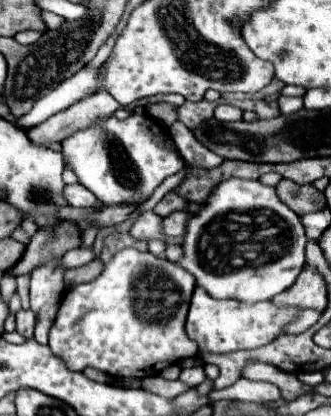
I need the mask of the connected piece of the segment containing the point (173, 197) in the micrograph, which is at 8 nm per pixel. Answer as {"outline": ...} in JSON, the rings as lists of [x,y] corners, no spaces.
{"outline":[[[170,190],[154,208],[154,212],[158,212],[162,218],[176,212],[176,210],[188,210],[188,200],[184,200],[178,192]]]}

